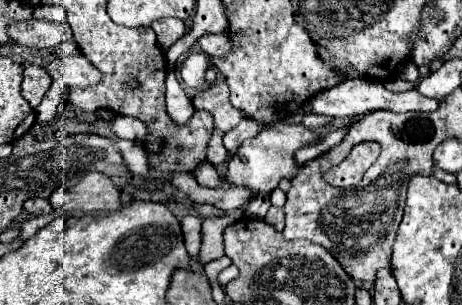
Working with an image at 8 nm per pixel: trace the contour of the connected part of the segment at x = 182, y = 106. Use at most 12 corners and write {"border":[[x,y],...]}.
{"border":[[167,72],[167,114],[177,126],[185,126],[195,114],[191,100]]}

